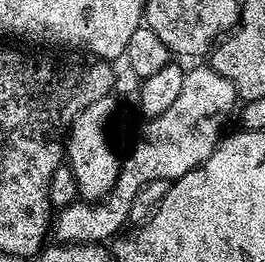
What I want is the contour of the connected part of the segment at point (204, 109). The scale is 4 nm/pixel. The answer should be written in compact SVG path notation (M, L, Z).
M209 67L187 68L184 88L180 91L176 103L172 103L172 107L168 107L168 111L164 111L164 115L151 117L141 122L143 124L142 134L135 139L134 146L121 158L114 190L101 203L75 203L59 208L52 221L53 236L59 242L67 245L92 245L109 242L115 235L121 234L123 232L122 224L124 226L127 224L130 215L132 199L136 199L136 195L140 195L142 188L156 179L164 179L171 183L179 181L184 175L188 175L188 171L192 171L198 165L206 162L208 155L212 155L212 151L218 146L220 134L223 132L223 130L221 131L222 124L229 119L234 104L236 104L236 109L239 101L238 92L234 90L232 83L228 83L228 79L224 79L224 75L220 75Z

